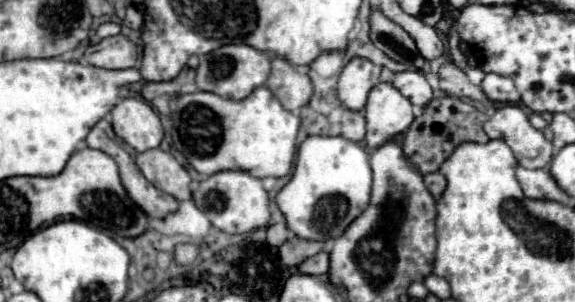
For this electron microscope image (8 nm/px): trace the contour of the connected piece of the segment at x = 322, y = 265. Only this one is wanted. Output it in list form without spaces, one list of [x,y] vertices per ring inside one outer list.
[[[320,252],[312,258],[306,258],[302,264],[298,264],[298,272],[308,276],[324,276],[328,272],[328,254]]]

